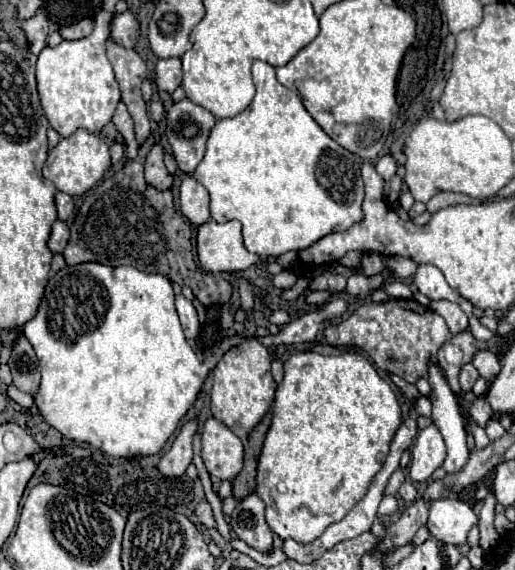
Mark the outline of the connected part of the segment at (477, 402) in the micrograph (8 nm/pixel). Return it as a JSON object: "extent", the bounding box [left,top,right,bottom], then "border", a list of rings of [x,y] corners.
{"extent":[469,396,493,428],"border":[[[479,396],[479,398],[473,400],[469,414],[471,414],[471,418],[473,418],[481,428],[485,428],[485,424],[491,420],[491,414],[493,414],[493,412],[491,412],[491,406],[487,404],[487,400]]]}

